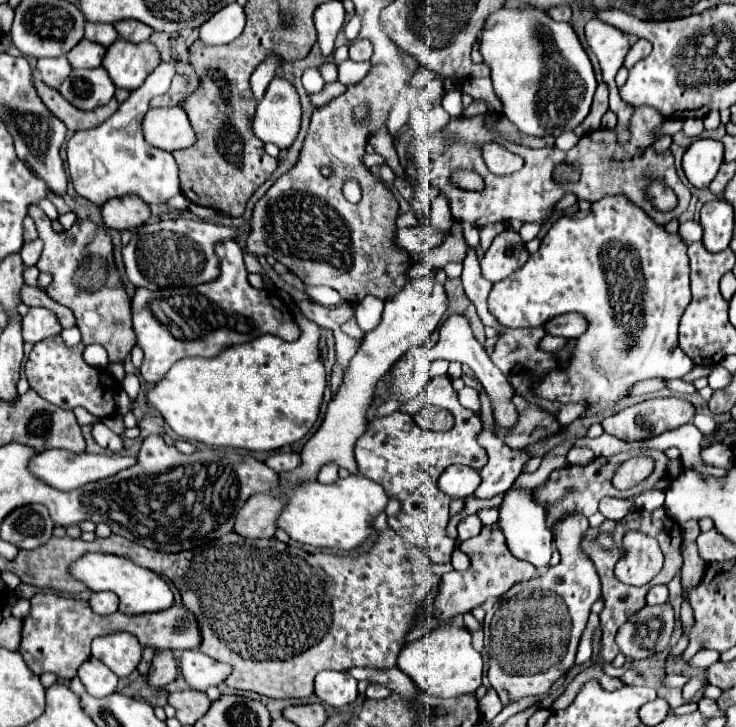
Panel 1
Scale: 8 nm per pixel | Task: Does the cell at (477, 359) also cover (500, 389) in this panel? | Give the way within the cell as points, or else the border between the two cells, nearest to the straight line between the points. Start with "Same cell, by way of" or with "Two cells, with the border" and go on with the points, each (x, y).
Same cell, by way of (485, 374)

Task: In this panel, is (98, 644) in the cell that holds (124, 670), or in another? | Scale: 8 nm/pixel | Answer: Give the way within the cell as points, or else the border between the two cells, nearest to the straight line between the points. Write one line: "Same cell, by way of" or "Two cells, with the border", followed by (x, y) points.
Same cell, by way of (118, 667)

